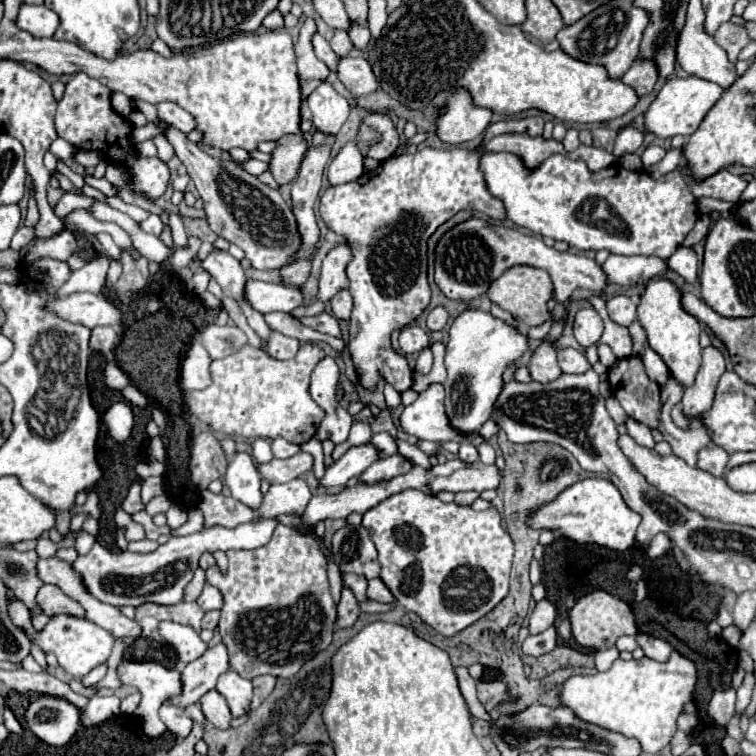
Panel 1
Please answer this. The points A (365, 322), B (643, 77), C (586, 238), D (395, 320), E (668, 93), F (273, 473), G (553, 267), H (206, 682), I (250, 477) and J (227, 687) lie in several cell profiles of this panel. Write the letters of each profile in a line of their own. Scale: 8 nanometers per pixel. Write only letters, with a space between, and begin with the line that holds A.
A D
B
C
E
F
G
H
I
J

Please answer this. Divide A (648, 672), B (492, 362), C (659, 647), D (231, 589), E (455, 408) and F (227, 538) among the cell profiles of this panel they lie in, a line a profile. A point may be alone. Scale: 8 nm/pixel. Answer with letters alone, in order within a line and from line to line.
A
B E
C
D
F

